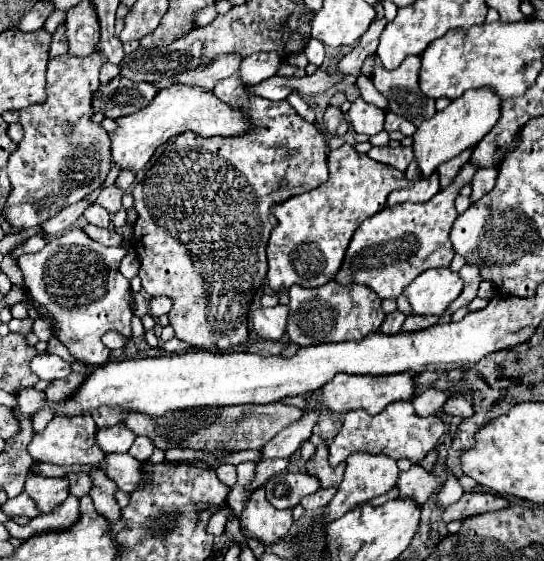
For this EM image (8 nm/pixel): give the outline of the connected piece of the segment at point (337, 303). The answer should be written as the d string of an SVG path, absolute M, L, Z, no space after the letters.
M330 281L316 289L304 289L300 285L290 289L290 315L288 315L288 337L290 341L302 345L320 345L320 343L340 343L340 341L358 341L370 331L378 331L384 321L382 299L368 289L366 285L350 283L340 285Z

